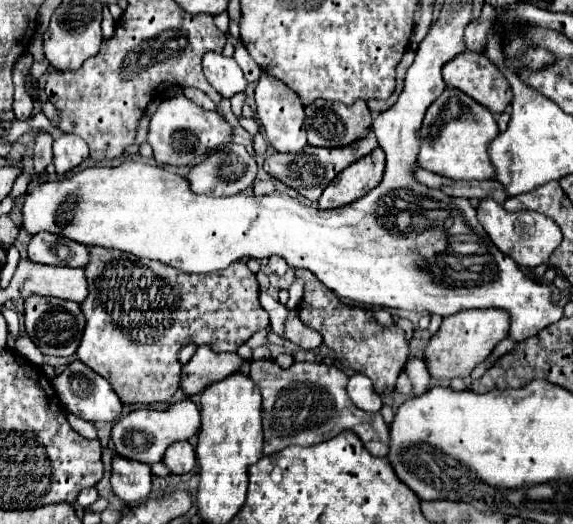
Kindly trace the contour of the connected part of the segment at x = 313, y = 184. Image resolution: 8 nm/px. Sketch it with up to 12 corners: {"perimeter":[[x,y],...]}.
{"perimeter":[[373,130],[343,148],[273,152],[263,170],[317,202],[349,164],[377,148]]}

